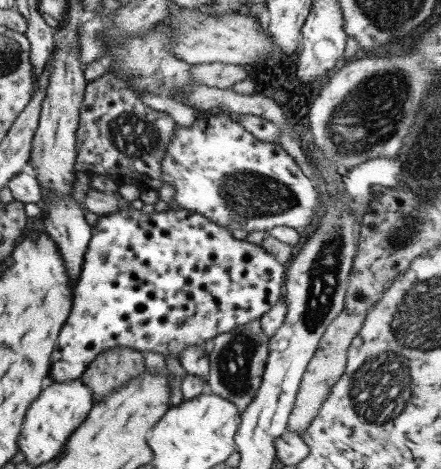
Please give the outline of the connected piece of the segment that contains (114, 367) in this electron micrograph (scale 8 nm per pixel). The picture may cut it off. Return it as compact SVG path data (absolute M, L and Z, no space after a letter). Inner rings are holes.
M115 347L97 354L87 364L80 381L90 389L93 402L98 402L114 389L136 380L145 370L141 352Z

